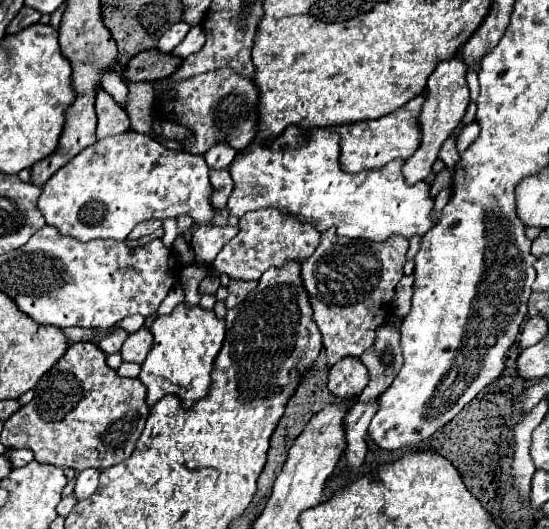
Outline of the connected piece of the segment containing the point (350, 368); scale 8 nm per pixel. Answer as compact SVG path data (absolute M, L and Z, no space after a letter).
M339 360L335 368L329 370L329 382L327 388L333 396L351 400L363 392L363 388L369 382L369 372L361 364L361 360Z

